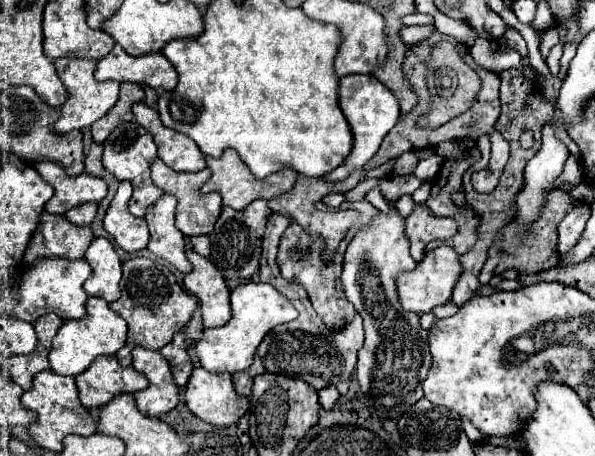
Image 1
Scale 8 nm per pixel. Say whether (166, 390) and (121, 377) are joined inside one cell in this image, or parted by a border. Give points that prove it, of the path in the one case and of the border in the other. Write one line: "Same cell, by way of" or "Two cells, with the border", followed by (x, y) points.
Two cells, with the border (132, 365), (138, 372), (144, 374), (144, 376), (146, 376), (149, 382), (148, 387), (145, 390), (134, 392), (132, 395)

